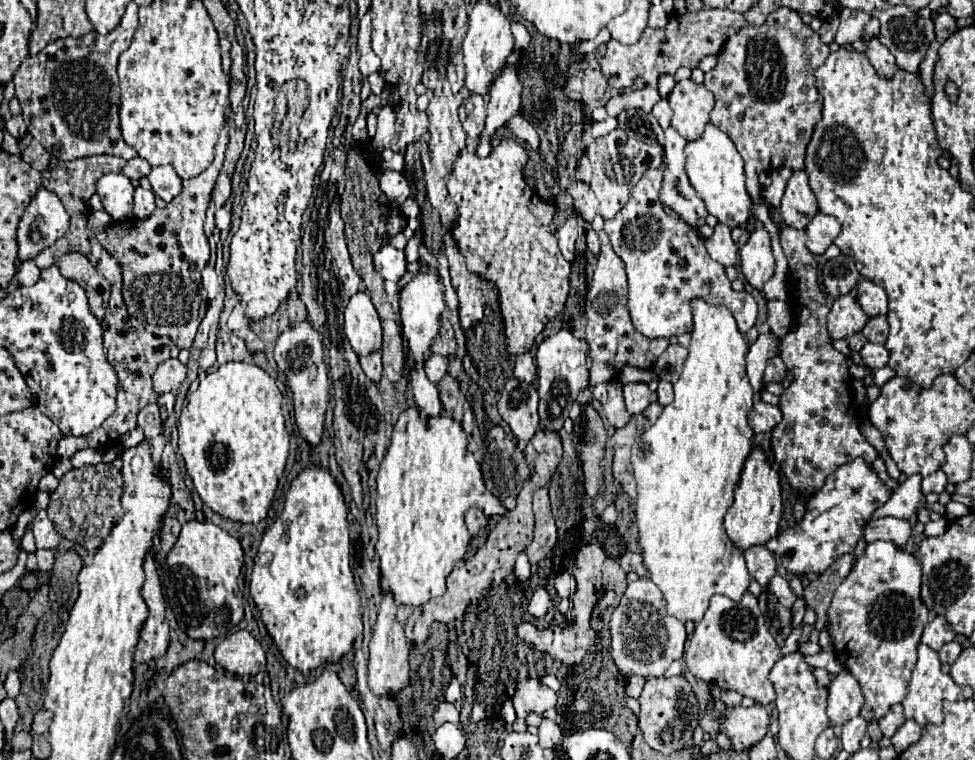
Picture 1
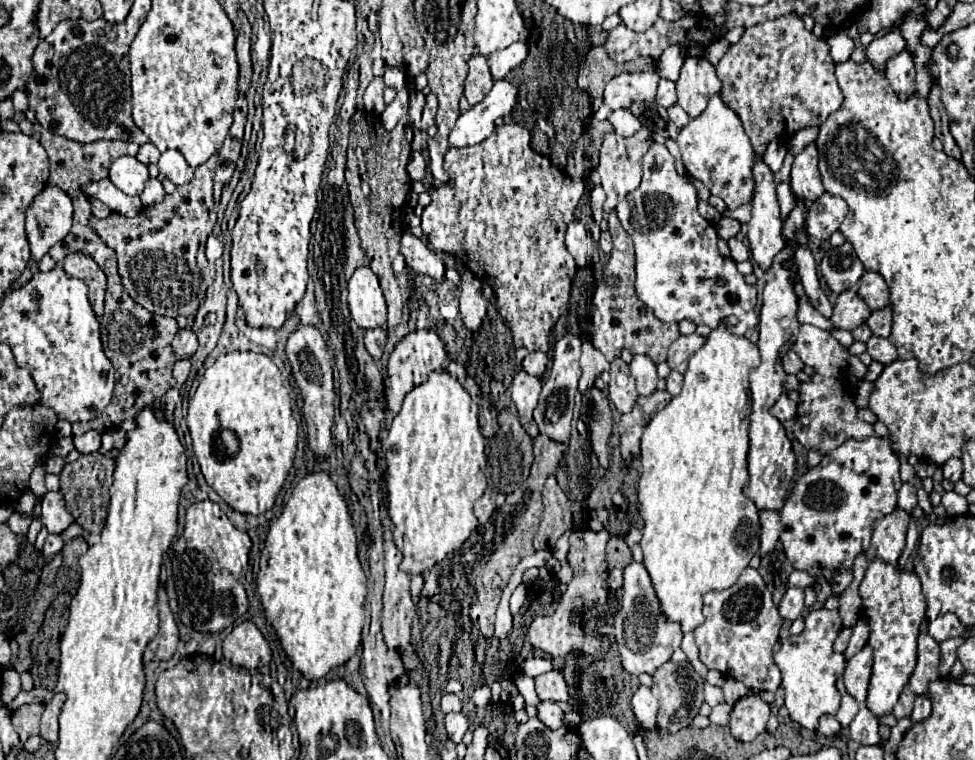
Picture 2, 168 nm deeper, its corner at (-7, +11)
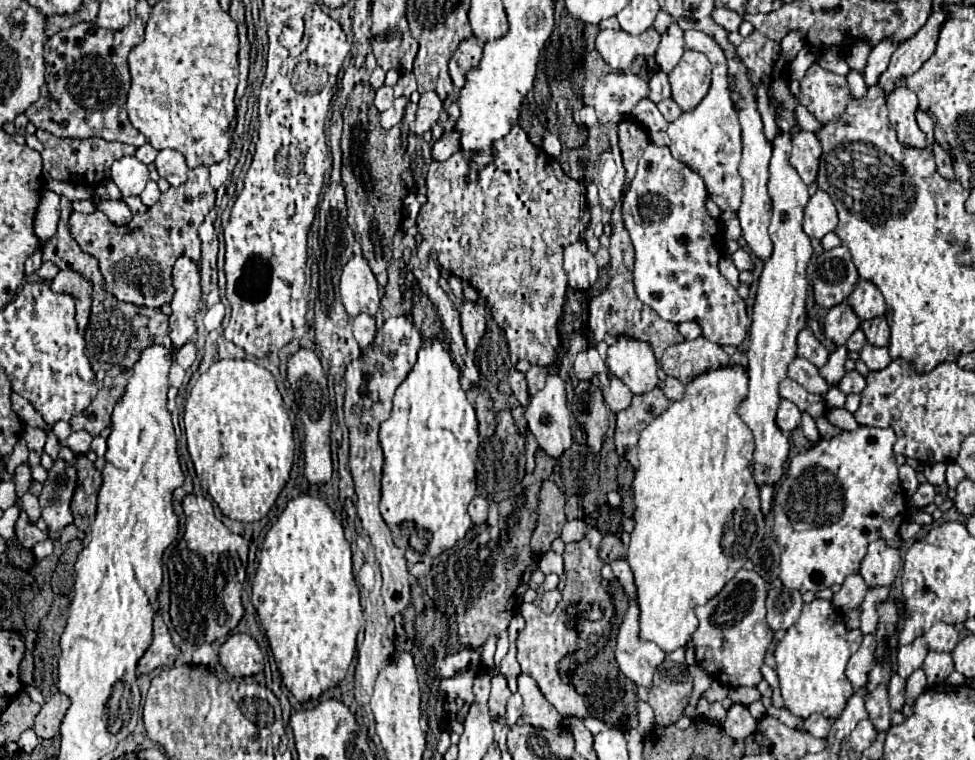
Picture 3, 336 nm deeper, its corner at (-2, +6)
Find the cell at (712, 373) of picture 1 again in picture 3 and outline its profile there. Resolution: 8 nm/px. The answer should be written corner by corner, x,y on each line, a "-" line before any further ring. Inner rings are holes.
728,365
720,369
710,369
700,375
696,375
688,385
686,385
686,395
680,401
674,401
660,417
656,417
642,433
638,441
638,461
640,467
636,471
632,489
634,489
634,531
630,533
630,545
628,545
628,557
626,561
630,563
634,571
634,581
636,581
636,597
640,605
640,639
644,641
654,641
658,647
662,647
666,653
686,645
692,637
692,633
698,627
698,619
694,615
694,605
708,603
712,597
716,597
722,587
736,575
736,571
742,569
742,565
756,553
756,543
758,537
764,535
764,515
760,511
760,497
758,497
758,487
750,475
750,461
754,453
754,439
750,429
744,425
744,421
736,415
738,403
746,397
748,393
748,375
742,365

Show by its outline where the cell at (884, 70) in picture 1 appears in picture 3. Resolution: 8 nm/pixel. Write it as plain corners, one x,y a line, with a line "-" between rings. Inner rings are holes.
900,77
896,81
896,89
886,95
888,111
890,111
890,123
894,125
900,143
924,149
926,147
926,135
918,129
914,113
918,109
918,99
914,91
908,91
906,79

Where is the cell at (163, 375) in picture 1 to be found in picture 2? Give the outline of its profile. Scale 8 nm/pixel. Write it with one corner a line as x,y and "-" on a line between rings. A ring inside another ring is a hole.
179,328
177,336
173,338
173,350
177,360
181,358
189,358
195,354
199,342
197,342
197,334
191,328

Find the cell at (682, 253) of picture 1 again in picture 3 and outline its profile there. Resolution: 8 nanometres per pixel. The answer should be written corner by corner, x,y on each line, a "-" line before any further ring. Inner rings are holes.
650,143
644,149
638,173
622,199
622,219
636,249
634,287
638,299
662,319
672,323
696,321
708,341
738,347
746,337
750,319
744,299
718,271
722,257
716,243
718,223
704,209
706,197
702,177
676,161
668,147

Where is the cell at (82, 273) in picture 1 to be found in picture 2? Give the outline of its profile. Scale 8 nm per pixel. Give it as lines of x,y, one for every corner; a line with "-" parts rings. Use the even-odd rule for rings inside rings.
73,252
73,256
67,256
63,262
65,274
69,278
79,278
89,288
89,304
93,308
95,316
103,314
103,298
105,298
105,284
107,278
97,266
97,262
81,252

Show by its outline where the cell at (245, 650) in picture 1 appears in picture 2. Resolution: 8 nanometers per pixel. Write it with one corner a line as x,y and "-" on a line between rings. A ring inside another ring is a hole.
243,622
223,640
223,656
241,668
261,668
271,662
271,648
253,622

